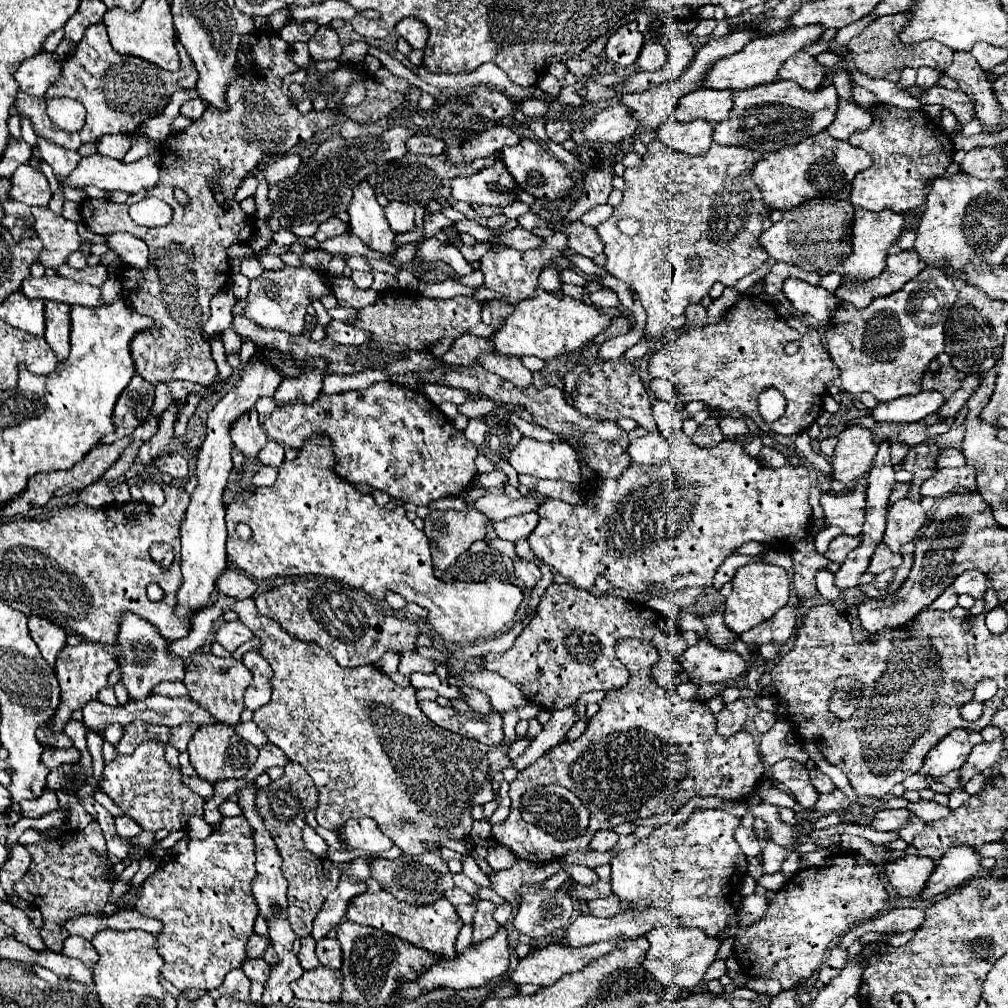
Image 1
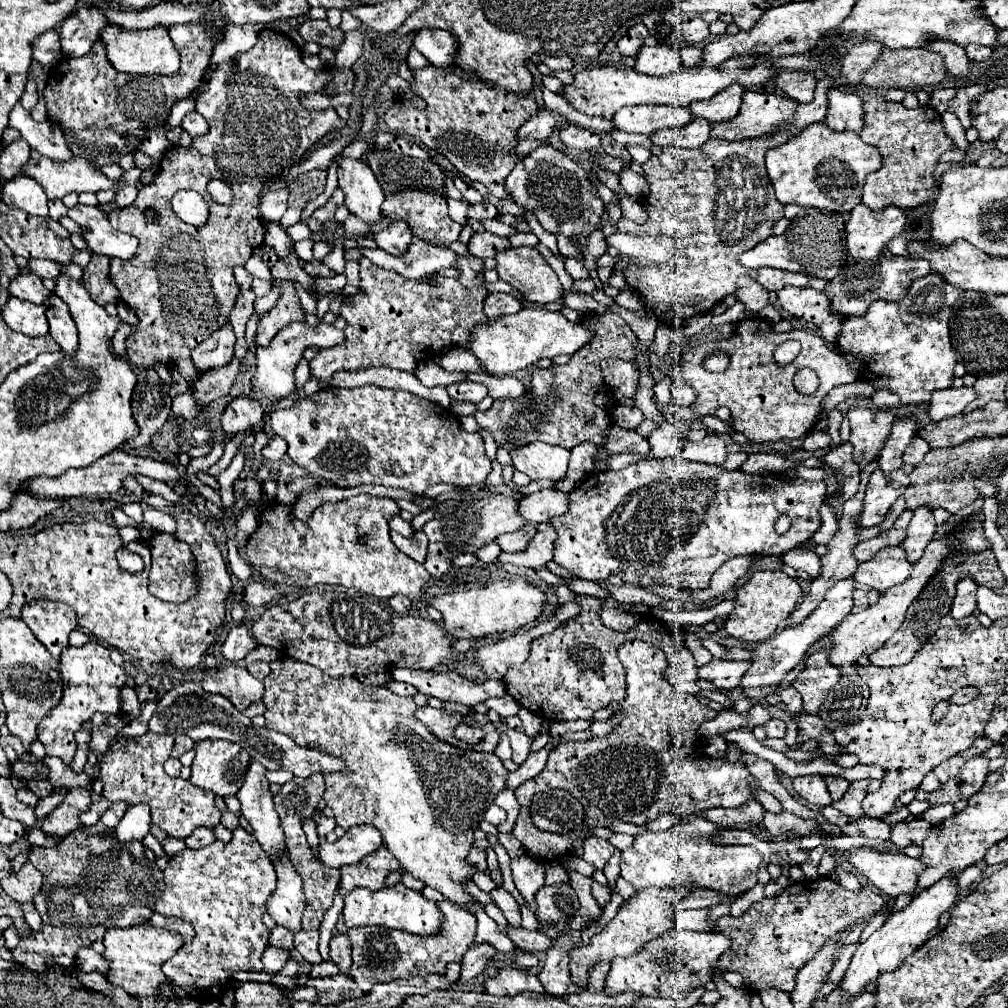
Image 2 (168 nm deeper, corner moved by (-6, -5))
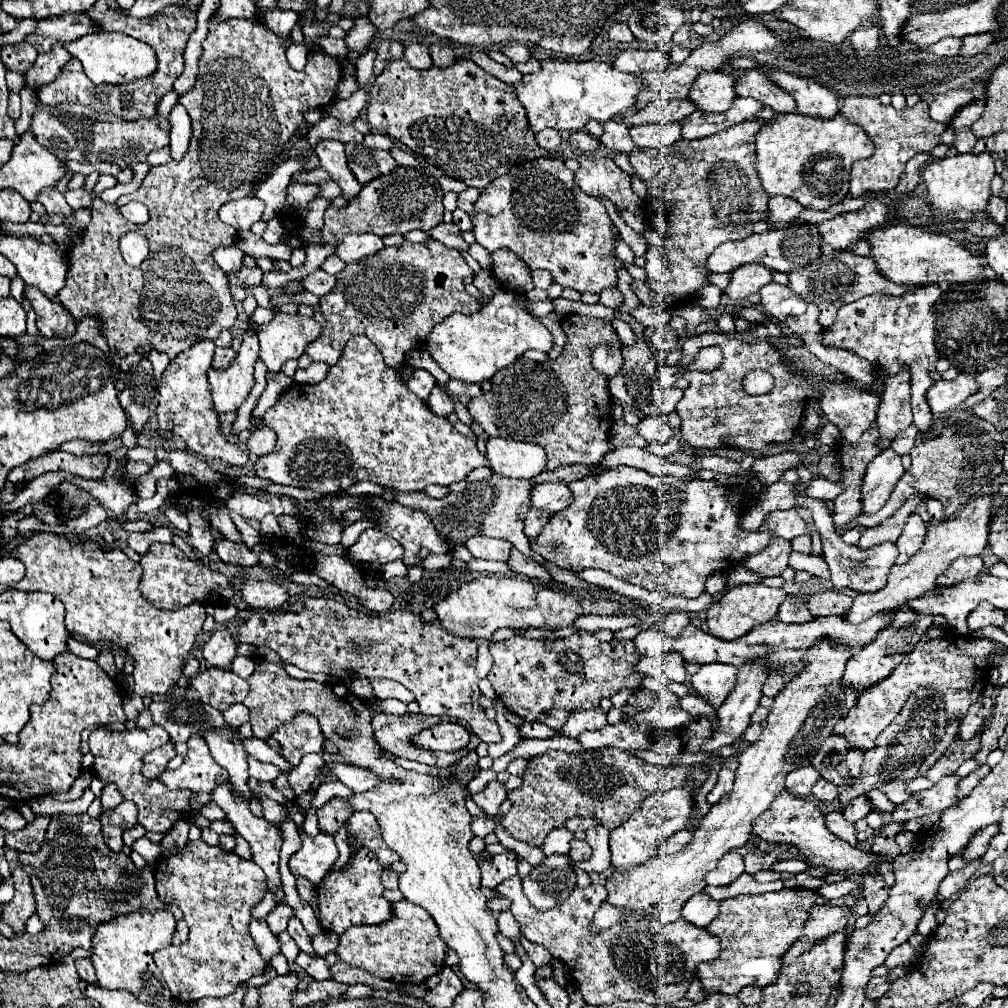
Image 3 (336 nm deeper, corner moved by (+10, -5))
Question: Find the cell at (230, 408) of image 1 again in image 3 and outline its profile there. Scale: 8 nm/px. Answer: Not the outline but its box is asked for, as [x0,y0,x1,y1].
[258,311,320,373]

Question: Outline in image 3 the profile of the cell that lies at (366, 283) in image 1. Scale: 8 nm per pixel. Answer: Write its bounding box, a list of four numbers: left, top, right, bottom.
[304,269,336,297]

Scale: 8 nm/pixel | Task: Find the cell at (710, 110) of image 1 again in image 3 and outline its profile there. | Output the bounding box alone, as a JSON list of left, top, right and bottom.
[690,69,734,113]

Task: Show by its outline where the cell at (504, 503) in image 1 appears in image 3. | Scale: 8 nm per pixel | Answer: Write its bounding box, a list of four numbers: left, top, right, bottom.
[532,481,572,513]

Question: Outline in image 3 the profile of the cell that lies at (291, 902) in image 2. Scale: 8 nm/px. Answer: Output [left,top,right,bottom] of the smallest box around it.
[212,781,284,903]

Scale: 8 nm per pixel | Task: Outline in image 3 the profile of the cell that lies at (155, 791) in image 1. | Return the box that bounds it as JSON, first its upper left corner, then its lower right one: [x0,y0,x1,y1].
[88,725,192,833]

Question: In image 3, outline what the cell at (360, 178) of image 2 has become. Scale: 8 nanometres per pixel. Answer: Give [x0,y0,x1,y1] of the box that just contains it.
[314,139,362,201]

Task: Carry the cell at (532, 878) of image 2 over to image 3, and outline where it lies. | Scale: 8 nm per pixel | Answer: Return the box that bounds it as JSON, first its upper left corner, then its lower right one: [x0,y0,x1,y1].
[496,875,722,1005]

